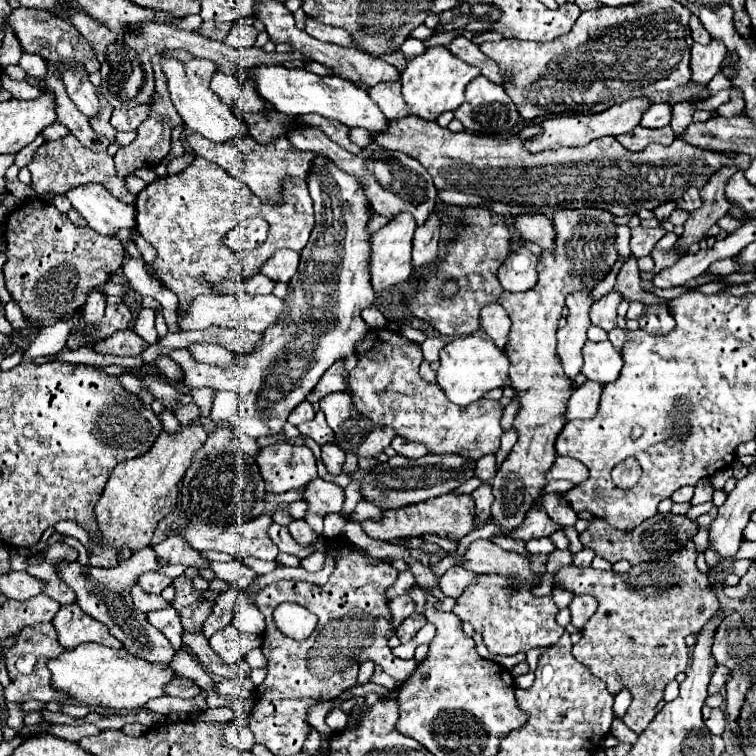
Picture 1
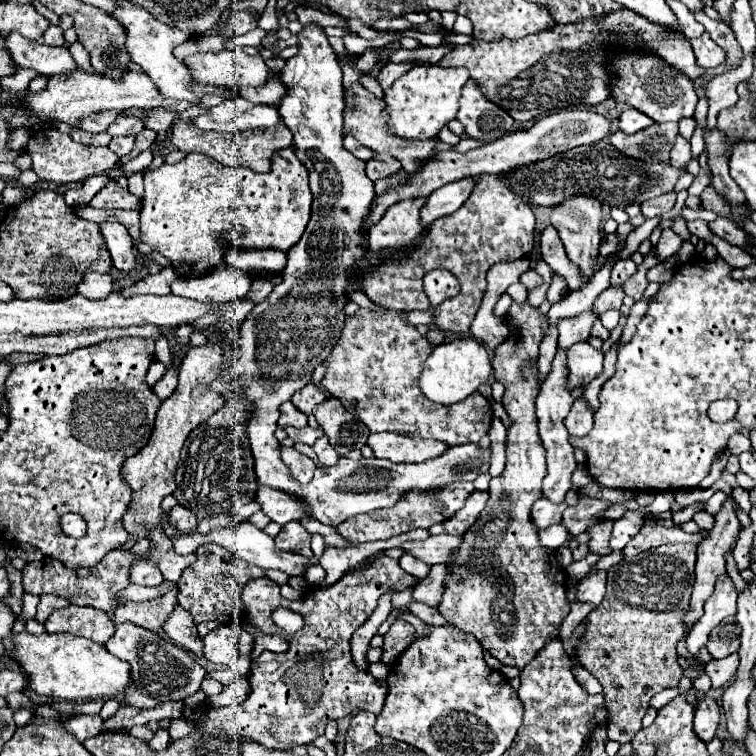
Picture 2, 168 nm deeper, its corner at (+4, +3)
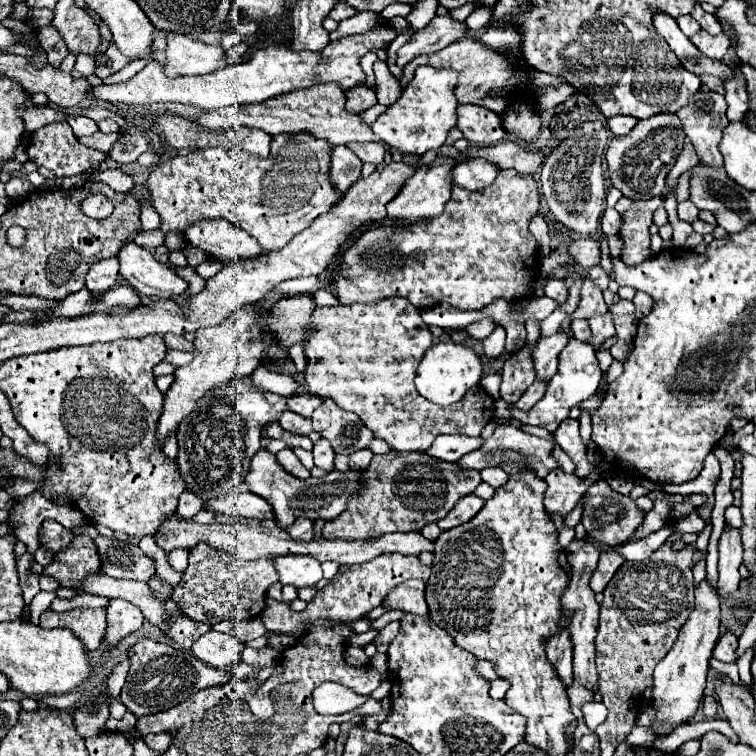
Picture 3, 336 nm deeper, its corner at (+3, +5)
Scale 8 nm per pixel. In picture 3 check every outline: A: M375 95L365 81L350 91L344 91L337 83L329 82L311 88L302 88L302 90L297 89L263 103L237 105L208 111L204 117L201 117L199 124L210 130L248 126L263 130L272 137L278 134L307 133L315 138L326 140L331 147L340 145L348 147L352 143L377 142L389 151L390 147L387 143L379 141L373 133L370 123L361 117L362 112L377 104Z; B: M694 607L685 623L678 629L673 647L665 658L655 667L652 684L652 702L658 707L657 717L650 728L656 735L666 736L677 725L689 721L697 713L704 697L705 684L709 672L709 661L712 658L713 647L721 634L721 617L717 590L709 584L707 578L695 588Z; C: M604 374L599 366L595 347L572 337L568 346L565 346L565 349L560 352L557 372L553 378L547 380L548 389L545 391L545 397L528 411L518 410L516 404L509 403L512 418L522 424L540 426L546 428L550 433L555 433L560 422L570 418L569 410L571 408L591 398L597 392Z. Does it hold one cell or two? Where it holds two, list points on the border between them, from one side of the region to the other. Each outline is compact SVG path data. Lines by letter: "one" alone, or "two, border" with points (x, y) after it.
A: two, border (346, 91), (345, 104), (354, 112), (360, 113)
B: one
C: one

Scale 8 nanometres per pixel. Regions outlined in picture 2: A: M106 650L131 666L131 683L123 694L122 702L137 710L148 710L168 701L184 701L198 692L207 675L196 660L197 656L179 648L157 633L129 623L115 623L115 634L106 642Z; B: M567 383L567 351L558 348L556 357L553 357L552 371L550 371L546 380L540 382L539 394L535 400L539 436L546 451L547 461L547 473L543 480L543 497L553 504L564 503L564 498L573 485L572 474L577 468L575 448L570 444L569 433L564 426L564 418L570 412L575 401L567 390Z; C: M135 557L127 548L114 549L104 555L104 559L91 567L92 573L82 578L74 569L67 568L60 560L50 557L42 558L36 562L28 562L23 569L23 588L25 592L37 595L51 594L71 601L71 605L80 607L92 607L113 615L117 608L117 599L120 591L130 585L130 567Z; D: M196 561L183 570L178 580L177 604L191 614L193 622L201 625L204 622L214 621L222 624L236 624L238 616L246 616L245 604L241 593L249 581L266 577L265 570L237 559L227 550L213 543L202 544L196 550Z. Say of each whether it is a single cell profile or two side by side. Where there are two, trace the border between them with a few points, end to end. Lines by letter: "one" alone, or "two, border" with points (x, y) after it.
A: one
B: one
C: one
D: one

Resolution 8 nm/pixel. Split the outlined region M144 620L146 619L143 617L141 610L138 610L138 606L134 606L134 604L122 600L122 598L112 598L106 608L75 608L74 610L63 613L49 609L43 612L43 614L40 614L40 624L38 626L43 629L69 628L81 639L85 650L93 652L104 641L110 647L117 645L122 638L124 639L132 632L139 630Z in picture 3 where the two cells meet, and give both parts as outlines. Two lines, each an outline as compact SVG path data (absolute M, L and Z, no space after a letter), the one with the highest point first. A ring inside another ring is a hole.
M112 598L106 606L107 633L104 641L111 647L117 645L122 638L141 628L144 620L143 613L131 602L122 598Z
M75 608L68 612L55 612L51 609L40 614L43 629L69 628L83 642L85 650L97 650L107 633L106 608Z

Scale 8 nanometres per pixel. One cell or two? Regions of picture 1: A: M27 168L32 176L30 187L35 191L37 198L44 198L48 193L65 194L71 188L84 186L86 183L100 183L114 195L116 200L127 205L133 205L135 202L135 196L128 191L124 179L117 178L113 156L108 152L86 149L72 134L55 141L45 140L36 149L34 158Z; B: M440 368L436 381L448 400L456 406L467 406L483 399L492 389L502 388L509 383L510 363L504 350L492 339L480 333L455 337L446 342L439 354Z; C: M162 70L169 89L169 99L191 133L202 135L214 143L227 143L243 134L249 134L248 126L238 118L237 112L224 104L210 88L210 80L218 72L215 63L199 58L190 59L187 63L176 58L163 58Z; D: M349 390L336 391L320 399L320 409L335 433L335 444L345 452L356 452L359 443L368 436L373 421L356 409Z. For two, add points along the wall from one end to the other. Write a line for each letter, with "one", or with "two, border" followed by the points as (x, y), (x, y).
A: one
B: one
C: one
D: one

